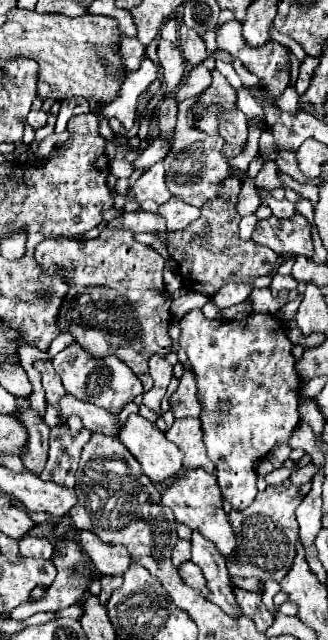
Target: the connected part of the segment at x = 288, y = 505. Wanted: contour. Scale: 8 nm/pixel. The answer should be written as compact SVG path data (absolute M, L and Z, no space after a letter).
M268 485L262 493L256 495L254 503L246 511L232 513L234 533L238 537L238 561L234 565L228 563L230 575L256 577L260 581L282 581L284 575L294 565L296 543L298 543L298 523L294 509L302 503L304 495L300 487L284 487L284 485Z

